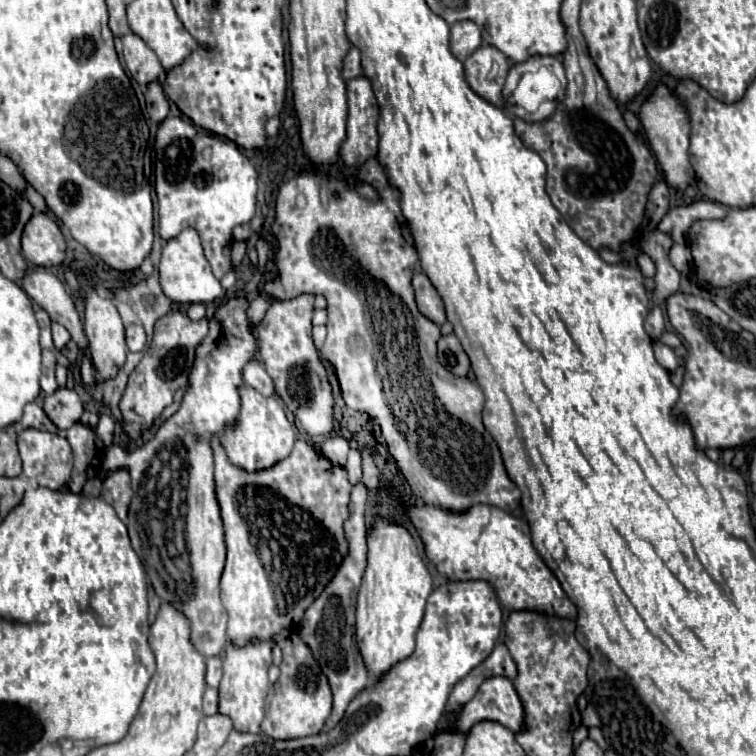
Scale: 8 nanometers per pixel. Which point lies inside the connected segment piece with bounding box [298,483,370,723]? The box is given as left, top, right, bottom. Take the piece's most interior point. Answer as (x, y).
(327, 627)

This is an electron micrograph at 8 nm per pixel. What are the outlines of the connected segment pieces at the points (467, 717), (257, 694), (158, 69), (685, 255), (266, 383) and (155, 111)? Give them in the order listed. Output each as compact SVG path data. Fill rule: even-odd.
M496 675L486 679L476 691L476 697L472 697L468 705L464 705L462 713L454 723L454 731L466 733L474 723L484 719L498 721L514 733L522 729L524 723L522 701L508 677Z
M232 643L226 645L224 651L224 675L218 685L218 711L232 719L232 725L238 733L260 733L260 723L264 719L264 705L268 695L268 669L272 665L272 643L248 643L244 647L236 647Z
M128 33L124 39L124 61L130 71L130 75L140 83L148 85L156 81L162 73L162 65L156 57L156 53L134 33Z
M674 243L674 245L670 247L670 251L668 251L668 257L670 257L670 263L672 263L680 273L684 273L684 271L690 267L690 263L692 263L692 255L690 255L688 245L678 245L678 243Z
M250 361L244 367L244 383L254 387L258 393L262 393L264 397L272 397L274 395L274 383L270 379L270 375L266 373L264 365L260 361Z
M152 83L148 85L148 91L146 91L146 103L148 103L148 113L150 113L150 119L156 121L156 123L162 123L170 111L168 107L168 101L162 93L162 87L158 83Z

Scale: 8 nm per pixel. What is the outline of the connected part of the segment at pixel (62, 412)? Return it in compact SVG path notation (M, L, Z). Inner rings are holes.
M58 389L44 399L44 413L58 429L70 429L82 417L82 401L72 389Z

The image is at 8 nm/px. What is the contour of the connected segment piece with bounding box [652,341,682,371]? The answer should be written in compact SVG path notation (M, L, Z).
M654 341L652 347L654 347L654 355L656 355L658 363L664 365L668 371L676 371L676 367L682 365L682 359L668 345L664 345L660 341Z

